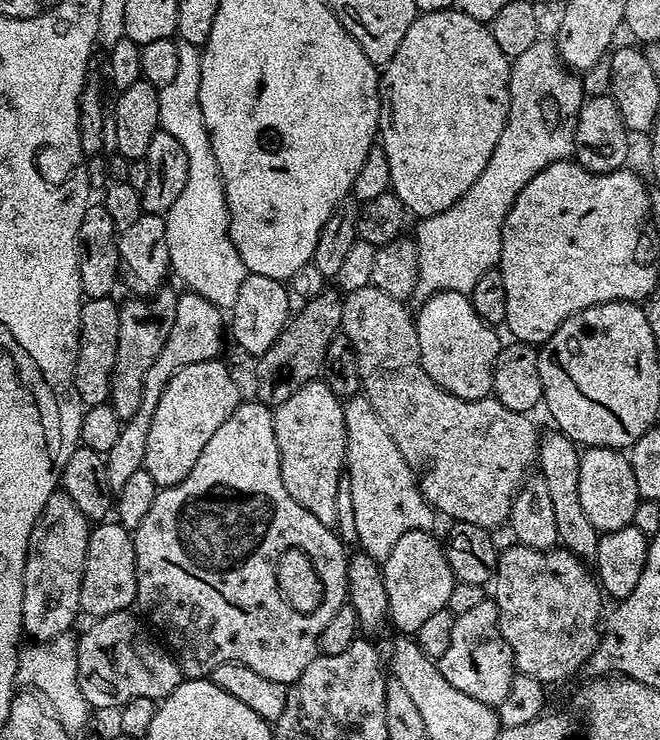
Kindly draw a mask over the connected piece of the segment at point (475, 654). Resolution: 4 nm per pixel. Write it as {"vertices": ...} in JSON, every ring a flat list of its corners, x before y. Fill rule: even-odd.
{"vertices":[[486,598,478,602,478,606,466,610,466,614,456,617,454,630,450,630,450,646,446,646,446,654,438,657,438,663,442,678,446,678,450,686,482,703,500,705,502,698,506,698,510,691,514,665,510,646,506,638,502,638,495,599]]}

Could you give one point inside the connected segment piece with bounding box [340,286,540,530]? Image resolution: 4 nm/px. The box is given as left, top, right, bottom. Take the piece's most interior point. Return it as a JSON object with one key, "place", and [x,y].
{"place":[471,456]}

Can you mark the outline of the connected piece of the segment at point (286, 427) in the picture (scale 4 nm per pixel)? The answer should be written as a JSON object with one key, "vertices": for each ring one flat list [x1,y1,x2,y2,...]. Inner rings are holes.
{"vertices":[[317,378,294,390,286,402,275,405,272,417,286,494,290,494,298,506,310,510,318,522,335,525,338,518,338,478,346,475,344,451,348,445,341,397,336,396,323,378]]}

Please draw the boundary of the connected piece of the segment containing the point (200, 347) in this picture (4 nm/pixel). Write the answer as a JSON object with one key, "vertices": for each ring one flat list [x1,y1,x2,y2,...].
{"vertices":[[181,291,176,298,176,313,174,326,170,326,170,334,166,338,166,346,162,346,162,354,154,358,150,370,146,370,146,382,142,386,142,403,134,418,123,421,114,447,103,457,106,468,106,477,112,490,119,490,138,470,144,466,146,458,146,438,150,435,150,422,154,418,154,410,158,410,158,398,162,398,162,390,186,366,194,362,215,360,221,355,226,340,226,320,222,317,221,309,214,307,206,298,196,292]]}

